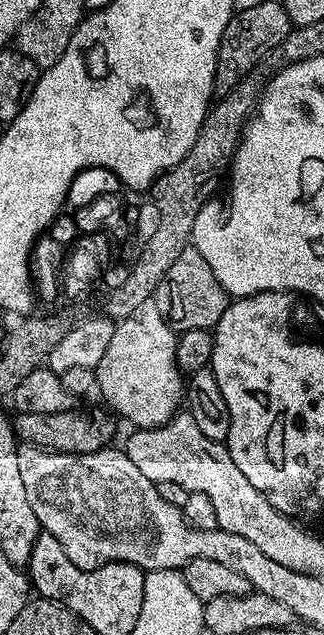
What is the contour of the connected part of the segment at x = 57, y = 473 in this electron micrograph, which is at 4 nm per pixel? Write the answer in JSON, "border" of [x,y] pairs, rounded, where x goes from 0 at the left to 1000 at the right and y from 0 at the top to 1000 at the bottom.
{"border":[[[83,699],[52,701],[56,739],[68,743],[68,762],[80,762],[80,781],[105,813],[117,813],[123,833],[139,841],[167,844],[191,857],[191,869],[241,888],[256,898],[287,898],[333,885],[414,888],[448,901],[460,898],[556,898],[586,882],[633,879],[673,882],[673,888],[716,885],[722,901],[765,906],[765,891],[728,885],[728,860],[753,854],[753,846],[722,844],[722,838],[599,833],[568,814],[565,802],[537,794],[512,794],[488,781],[478,759],[451,756],[438,743],[380,707],[324,706],[287,715],[182,715],[164,709],[123,709]]]}

